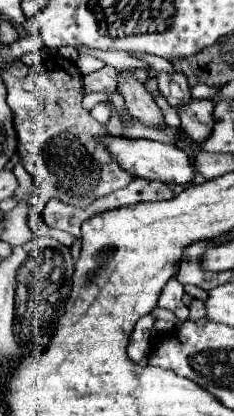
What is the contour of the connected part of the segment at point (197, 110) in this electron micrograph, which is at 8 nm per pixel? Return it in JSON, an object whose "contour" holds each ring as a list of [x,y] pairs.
{"contour":[[[191,99],[187,105],[177,109],[181,117],[181,129],[195,141],[203,141],[211,133],[213,125],[213,101]]]}

